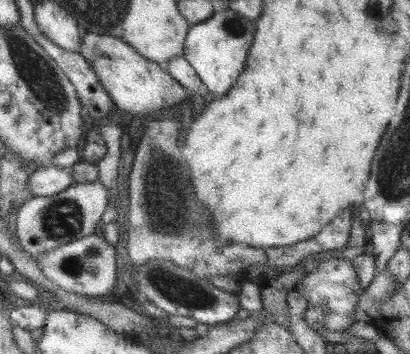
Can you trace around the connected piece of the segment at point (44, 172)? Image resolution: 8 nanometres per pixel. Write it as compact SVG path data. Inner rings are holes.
M53 164L36 169L29 178L27 187L32 196L54 196L73 184L71 168Z

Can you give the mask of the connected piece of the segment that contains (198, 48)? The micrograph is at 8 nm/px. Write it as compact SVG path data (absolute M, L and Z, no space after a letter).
M224 8L208 19L191 25L185 42L184 57L195 68L210 92L225 95L245 69L248 51L255 35L256 20L248 20L230 8Z

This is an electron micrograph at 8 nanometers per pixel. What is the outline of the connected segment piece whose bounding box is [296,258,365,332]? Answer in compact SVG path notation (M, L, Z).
M327 258L319 263L317 272L306 274L297 284L296 290L308 299L309 305L325 308L325 327L340 332L351 326L355 320L351 314L365 288L360 284L354 264L348 258Z

